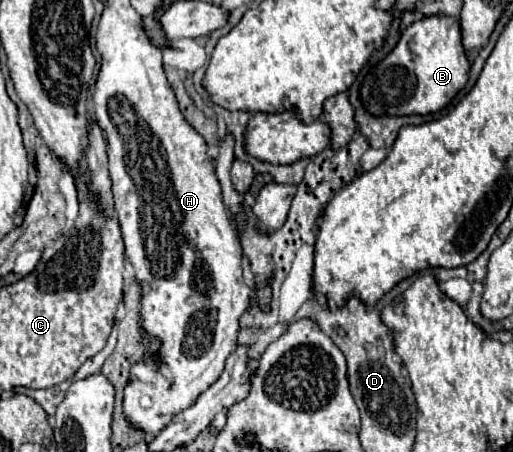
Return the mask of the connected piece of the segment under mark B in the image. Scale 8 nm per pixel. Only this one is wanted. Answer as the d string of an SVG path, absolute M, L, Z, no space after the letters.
M426 16L402 32L396 48L376 64L362 82L362 102L368 112L380 116L430 114L442 110L468 82L470 58L460 38L460 22L454 16Z

